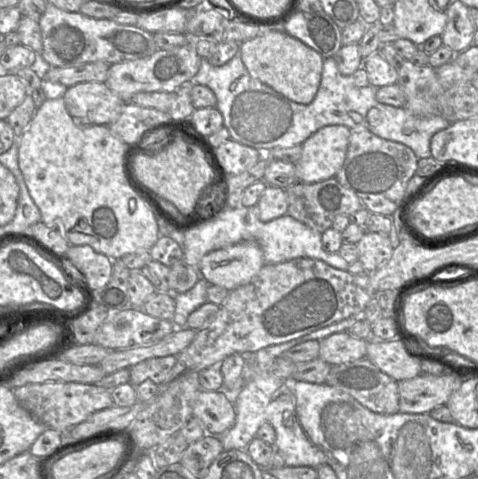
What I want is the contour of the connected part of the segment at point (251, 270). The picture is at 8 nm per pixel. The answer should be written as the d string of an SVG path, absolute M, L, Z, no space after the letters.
M242 241L205 254L199 263L199 279L206 279L209 284L221 286L229 291L249 283L265 264L263 251L255 241Z

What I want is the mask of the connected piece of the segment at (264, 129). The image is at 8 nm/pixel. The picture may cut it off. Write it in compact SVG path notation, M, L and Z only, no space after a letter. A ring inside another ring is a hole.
M239 53L221 66L213 66L207 59L201 58L199 70L193 77L194 83L205 85L214 92L217 99L216 108L223 116L223 125L228 129L230 138L243 145L255 148L261 153L273 148L291 148L295 145L302 145L312 134L325 126L344 125L352 129L355 123L350 117L353 100L352 80L352 75L345 76L339 72L333 57L325 58L316 96L310 104L303 105L287 99L271 87L253 78L243 64Z

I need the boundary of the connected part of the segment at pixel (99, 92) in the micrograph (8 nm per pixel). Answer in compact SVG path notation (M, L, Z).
M105 82L77 83L71 87L64 89L62 93L62 97L64 99L68 113L73 118L73 121L77 126L84 126L84 125L108 125L109 126L121 114L124 107L124 103L129 102L121 99L106 85Z

